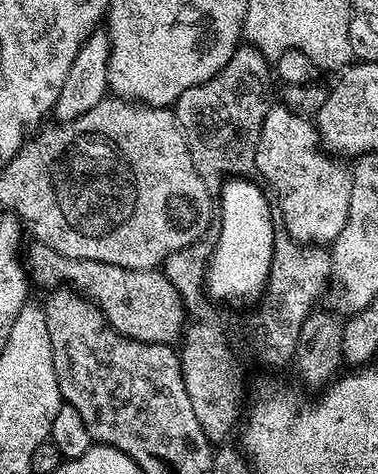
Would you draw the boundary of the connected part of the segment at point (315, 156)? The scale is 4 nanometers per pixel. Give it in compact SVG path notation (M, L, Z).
M282 106L268 108L253 166L263 175L273 196L275 191L274 199L281 210L281 218L285 218L283 228L298 244L330 246L341 230L345 230L352 169L343 164L346 163L342 159L324 149L318 127L308 117L293 114L293 110Z

